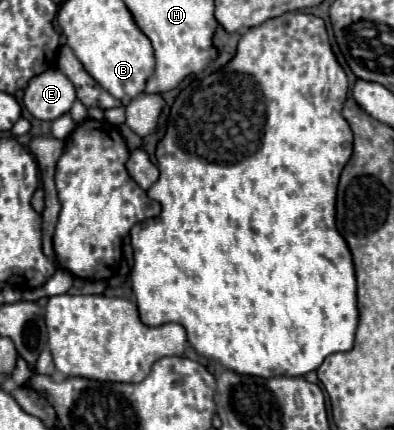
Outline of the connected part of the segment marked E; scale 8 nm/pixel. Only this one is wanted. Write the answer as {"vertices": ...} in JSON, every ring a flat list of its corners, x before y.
{"vertices":[[48,69,32,81,24,91,24,107,36,117,44,121,54,121,56,117,70,111,76,99,74,85,60,69]]}

